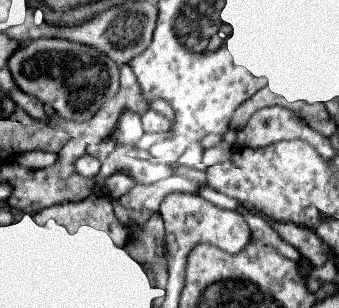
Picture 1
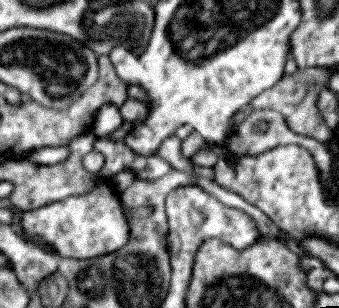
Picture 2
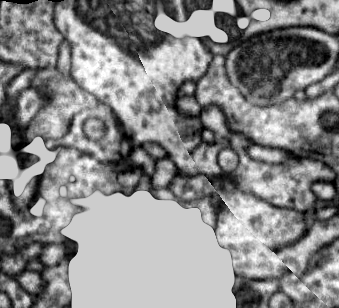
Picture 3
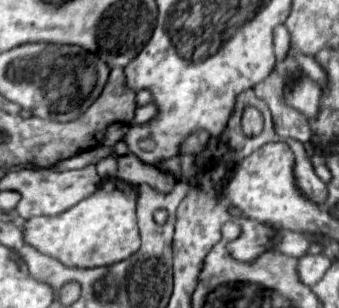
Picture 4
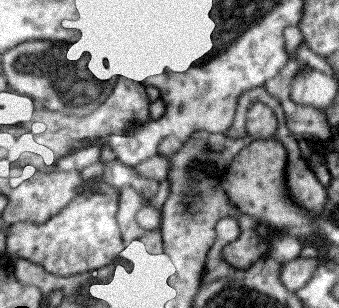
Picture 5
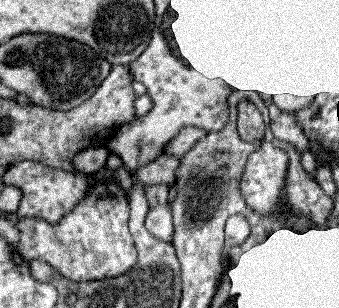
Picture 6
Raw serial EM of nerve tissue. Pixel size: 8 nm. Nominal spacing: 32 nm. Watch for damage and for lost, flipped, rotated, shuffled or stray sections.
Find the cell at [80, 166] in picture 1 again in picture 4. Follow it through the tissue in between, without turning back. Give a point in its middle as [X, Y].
[106, 168]

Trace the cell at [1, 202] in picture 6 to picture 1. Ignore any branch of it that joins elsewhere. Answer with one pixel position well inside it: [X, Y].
[0, 192]

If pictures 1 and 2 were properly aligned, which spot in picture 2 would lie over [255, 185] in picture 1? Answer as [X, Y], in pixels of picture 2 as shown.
[277, 197]

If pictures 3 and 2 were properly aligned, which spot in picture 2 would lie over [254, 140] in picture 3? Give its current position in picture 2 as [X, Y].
[68, 142]

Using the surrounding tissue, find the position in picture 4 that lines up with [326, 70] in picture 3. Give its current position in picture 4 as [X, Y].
[5, 88]

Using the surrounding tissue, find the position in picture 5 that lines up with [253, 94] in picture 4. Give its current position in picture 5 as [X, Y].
[262, 93]

